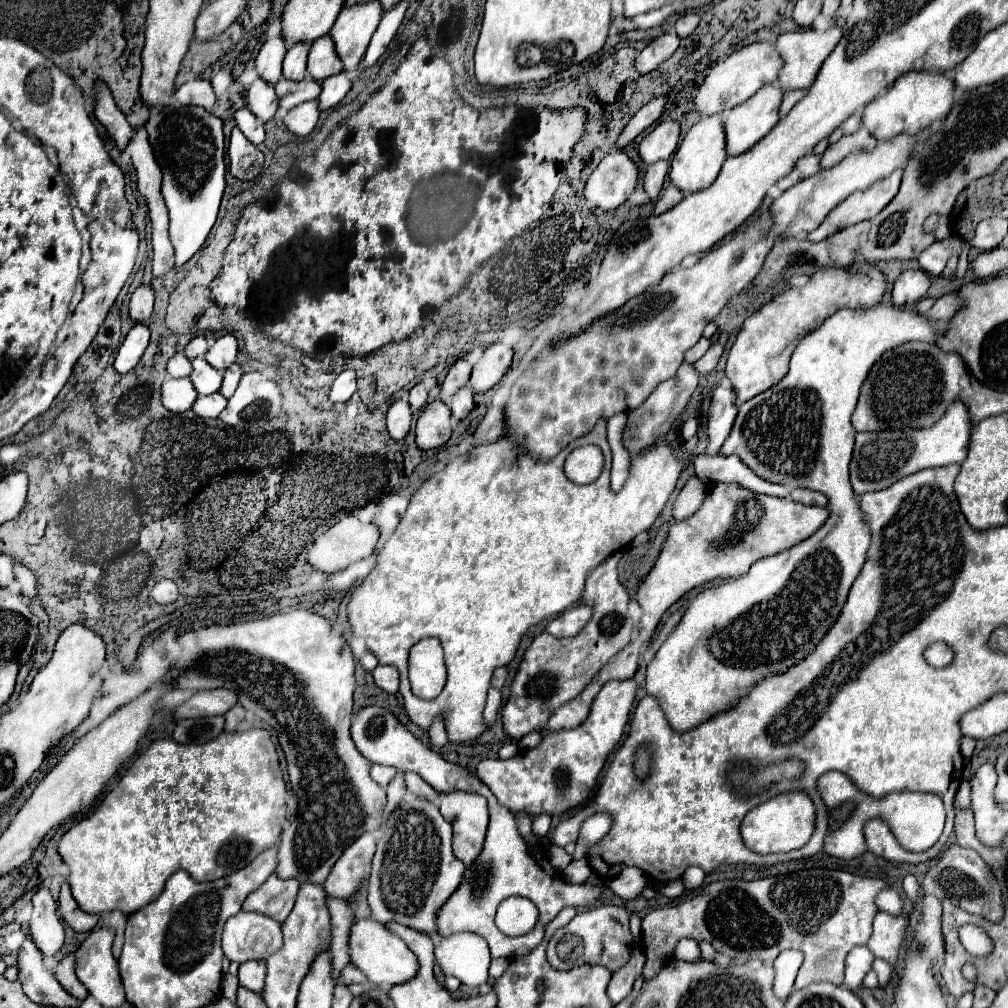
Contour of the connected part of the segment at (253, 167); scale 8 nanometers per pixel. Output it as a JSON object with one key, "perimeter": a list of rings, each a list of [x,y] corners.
{"perimeter":[[[233,128],[229,144],[229,172],[239,180],[253,180],[263,168],[263,152],[251,144],[239,128]]]}

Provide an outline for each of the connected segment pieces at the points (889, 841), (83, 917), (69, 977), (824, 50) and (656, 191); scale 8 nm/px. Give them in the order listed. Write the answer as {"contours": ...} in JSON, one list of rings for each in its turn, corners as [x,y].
{"contours":[[[[873,818],[865,824],[865,840],[873,854],[883,856],[891,862],[909,862],[909,864],[927,862],[927,860],[935,858],[939,854],[939,850],[943,848],[943,846],[931,846],[925,852],[909,852],[899,842],[895,842],[891,828],[881,818]]],[[[63,884],[63,888],[61,888],[61,894],[59,894],[59,914],[75,932],[91,932],[97,926],[97,922],[99,922],[97,914],[87,914],[87,912],[83,912],[77,906],[75,898],[71,896],[69,884]]],[[[69,954],[65,956],[59,966],[55,968],[55,978],[59,980],[59,984],[65,988],[65,992],[69,992],[73,998],[77,998],[79,1002],[83,1002],[87,998],[87,988],[77,980],[75,976],[75,956]]],[[[833,26],[827,30],[807,28],[807,30],[779,34],[779,38],[775,40],[775,48],[785,62],[785,66],[779,72],[779,84],[783,86],[783,90],[799,90],[799,88],[807,90],[813,84],[813,80],[815,80],[821,64],[825,62],[825,58],[833,52],[833,48],[841,40],[841,36],[843,36],[843,30],[839,26]]],[[[659,160],[651,166],[647,166],[647,172],[645,172],[645,178],[643,178],[643,186],[645,186],[645,192],[649,194],[651,202],[655,202],[663,190],[663,184],[665,184],[665,176],[667,176],[667,170],[669,170],[669,162],[667,160]]]]}

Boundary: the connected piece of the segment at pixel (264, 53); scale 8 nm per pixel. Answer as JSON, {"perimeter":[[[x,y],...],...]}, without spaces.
{"perimeter":[[[275,36],[273,40],[265,42],[255,58],[255,70],[267,84],[277,84],[281,80],[281,64],[285,56],[285,40]]]}

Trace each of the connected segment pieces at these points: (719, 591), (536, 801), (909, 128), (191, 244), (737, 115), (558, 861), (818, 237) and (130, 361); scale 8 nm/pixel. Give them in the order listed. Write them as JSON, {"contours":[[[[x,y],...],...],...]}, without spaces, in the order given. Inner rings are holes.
{"contours":[[[[877,304],[873,308],[857,308],[857,310],[849,310],[849,308],[841,308],[837,310],[833,316],[829,316],[815,332],[811,332],[809,336],[805,336],[797,348],[793,350],[793,356],[791,356],[791,364],[789,364],[789,372],[787,376],[775,384],[773,388],[761,392],[759,396],[747,400],[743,406],[739,406],[739,414],[737,414],[737,420],[733,424],[733,430],[729,434],[729,438],[725,440],[723,448],[721,448],[721,454],[725,456],[739,456],[757,476],[761,476],[763,480],[769,480],[769,482],[779,482],[779,484],[785,484],[785,486],[809,486],[811,490],[819,490],[823,492],[827,498],[829,498],[829,510],[831,510],[831,516],[829,520],[811,536],[807,538],[805,542],[793,546],[791,550],[787,552],[781,552],[777,556],[769,556],[769,558],[763,558],[759,562],[755,562],[749,570],[749,574],[741,576],[741,578],[735,578],[735,580],[729,580],[729,582],[723,582],[719,586],[713,586],[705,592],[701,592],[693,602],[689,602],[681,622],[675,626],[675,630],[671,632],[671,636],[665,640],[665,644],[659,648],[659,652],[655,654],[653,662],[647,666],[647,694],[649,696],[655,696],[659,706],[663,708],[669,724],[673,726],[673,730],[677,732],[685,732],[685,730],[691,730],[695,728],[697,724],[713,718],[715,714],[723,712],[723,710],[729,710],[733,708],[741,698],[745,698],[751,688],[755,684],[759,684],[763,678],[771,676],[771,674],[781,674],[781,672],[787,672],[793,664],[805,660],[805,656],[809,656],[809,652],[813,652],[813,648],[821,642],[821,638],[825,636],[825,632],[829,632],[829,626],[835,624],[837,616],[841,614],[841,608],[847,600],[847,594],[849,594],[849,588],[853,584],[853,580],[859,576],[865,560],[867,560],[867,550],[869,550],[869,544],[871,544],[871,532],[869,532],[869,524],[865,520],[865,514],[861,512],[859,508],[859,500],[849,484],[849,462],[851,462],[851,452],[853,452],[853,440],[855,440],[855,430],[851,426],[851,414],[857,406],[857,398],[859,398],[859,392],[861,392],[861,384],[865,382],[865,376],[869,374],[869,368],[873,368],[873,364],[889,350],[889,348],[895,348],[895,346],[901,346],[905,342],[927,342],[927,344],[935,344],[941,336],[945,336],[945,324],[941,322],[931,322],[927,320],[925,314],[919,314],[915,308],[897,308],[893,304]]],[[[633,678],[607,682],[597,694],[591,712],[583,724],[579,724],[573,730],[559,732],[543,728],[543,740],[539,746],[529,748],[509,760],[482,760],[475,770],[477,778],[481,778],[485,785],[489,786],[489,790],[497,796],[501,806],[509,808],[515,814],[523,812],[529,818],[537,818],[541,814],[561,816],[581,806],[593,794],[607,756],[625,732],[637,688],[639,684]]],[[[907,72],[901,76],[885,94],[877,96],[863,110],[861,126],[869,130],[877,140],[889,140],[897,134],[915,136],[929,128],[935,120],[943,120],[953,106],[953,90],[955,84],[945,74],[929,74],[929,72]]],[[[183,106],[181,112],[163,108],[151,112],[145,126],[153,156],[163,172],[161,194],[169,210],[169,238],[175,248],[175,268],[191,260],[205,244],[219,212],[225,190],[223,122],[205,108]]],[[[763,86],[747,102],[731,108],[725,118],[725,152],[739,156],[753,148],[779,122],[779,104],[783,90],[779,86]]],[[[551,846],[549,848],[549,854],[551,854],[551,864],[553,864],[553,868],[567,868],[567,864],[573,860],[563,848],[559,848],[559,846]]],[[[897,168],[887,178],[871,184],[871,188],[867,188],[865,192],[853,192],[847,200],[843,200],[839,206],[835,206],[827,214],[827,218],[821,222],[821,226],[815,228],[811,234],[807,234],[807,238],[811,242],[821,242],[851,224],[877,216],[899,192],[901,174],[903,174],[903,170]]],[[[133,324],[125,342],[117,352],[117,358],[113,364],[115,370],[119,374],[127,374],[129,370],[133,370],[141,360],[143,352],[147,350],[147,344],[149,344],[149,328],[145,324]]]]}

